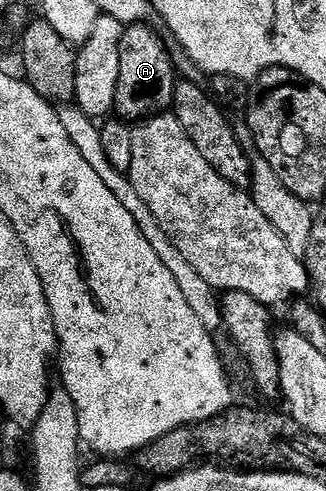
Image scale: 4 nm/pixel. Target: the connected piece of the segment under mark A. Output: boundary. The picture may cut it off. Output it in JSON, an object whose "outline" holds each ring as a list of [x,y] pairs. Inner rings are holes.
{"outline":[[[131,23],[120,37],[120,77],[116,85],[114,111],[123,121],[141,121],[153,111],[165,112],[174,101],[174,61],[171,52],[166,52],[161,37],[152,28],[144,23]]]}

